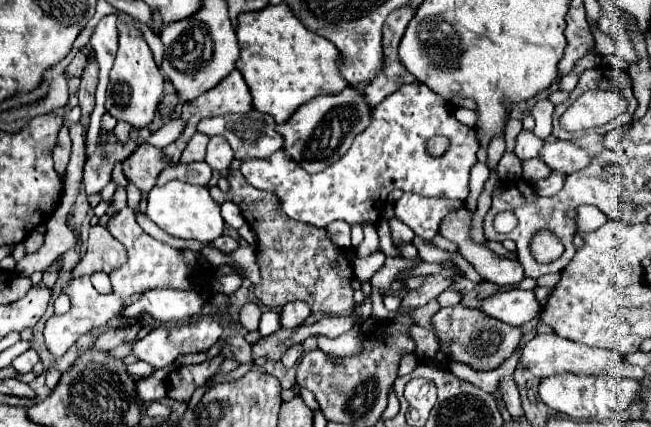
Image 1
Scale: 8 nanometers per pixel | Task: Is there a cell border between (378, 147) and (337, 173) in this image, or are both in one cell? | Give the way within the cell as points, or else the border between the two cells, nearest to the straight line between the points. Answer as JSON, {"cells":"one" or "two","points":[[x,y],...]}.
{"cells":"one","points":[[369,176]]}

